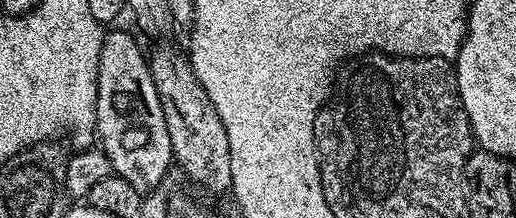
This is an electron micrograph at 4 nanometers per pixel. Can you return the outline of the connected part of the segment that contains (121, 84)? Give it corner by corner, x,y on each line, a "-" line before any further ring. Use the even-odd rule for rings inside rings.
114,29
103,36
98,64
96,137
108,155
111,170
145,195
171,172
174,152
172,139
168,139
168,126
164,124
164,111
160,111
160,95
156,83
152,83
147,54
142,54
139,38
131,33

